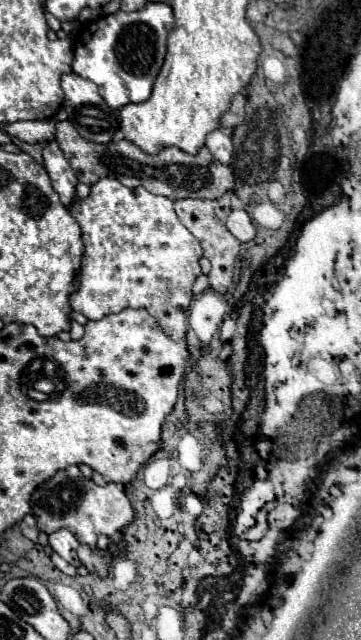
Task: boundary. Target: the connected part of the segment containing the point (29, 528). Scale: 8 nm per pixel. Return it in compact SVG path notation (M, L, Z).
M26 516L24 520L20 520L20 530L22 530L22 534L26 536L26 538L30 538L32 542L38 542L38 528L36 528L36 520L34 520L34 516Z

